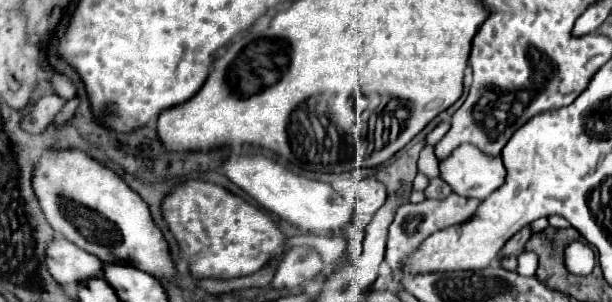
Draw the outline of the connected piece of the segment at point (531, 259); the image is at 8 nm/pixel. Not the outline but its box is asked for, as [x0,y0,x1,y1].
[517,252,535,276]

